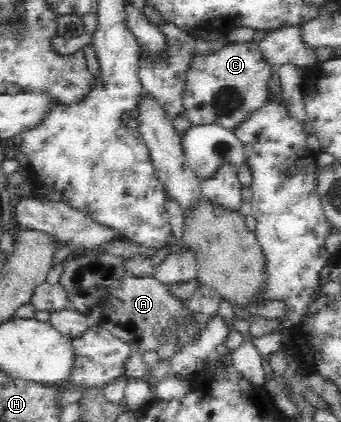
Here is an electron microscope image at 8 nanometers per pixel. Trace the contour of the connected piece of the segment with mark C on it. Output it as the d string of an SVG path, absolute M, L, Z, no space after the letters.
M257 41L227 43L211 54L195 55L182 91L182 117L188 119L192 126L219 124L234 130L251 113L268 104L271 94L267 83L273 68L261 55Z

